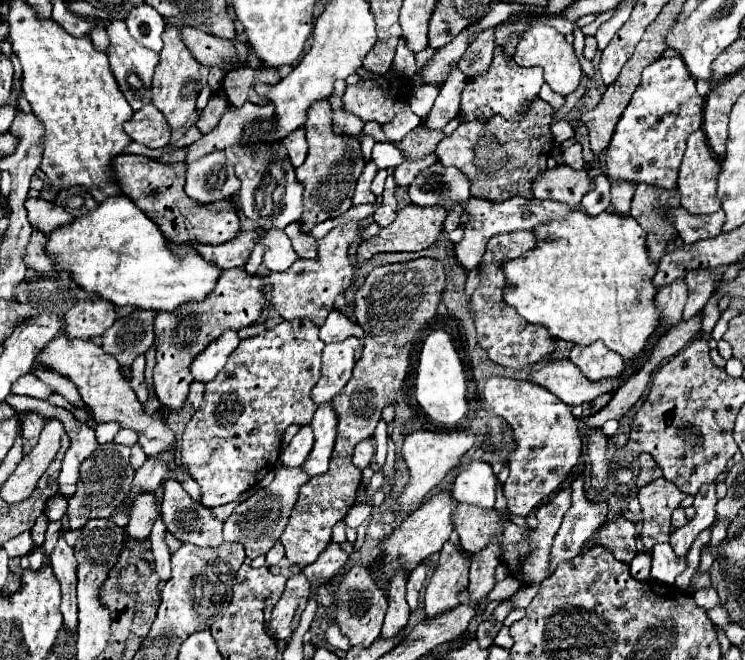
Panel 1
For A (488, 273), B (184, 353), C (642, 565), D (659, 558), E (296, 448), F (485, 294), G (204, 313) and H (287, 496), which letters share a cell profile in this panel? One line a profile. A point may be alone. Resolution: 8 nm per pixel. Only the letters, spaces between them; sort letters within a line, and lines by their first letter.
A F
B G
C
D
E
H

